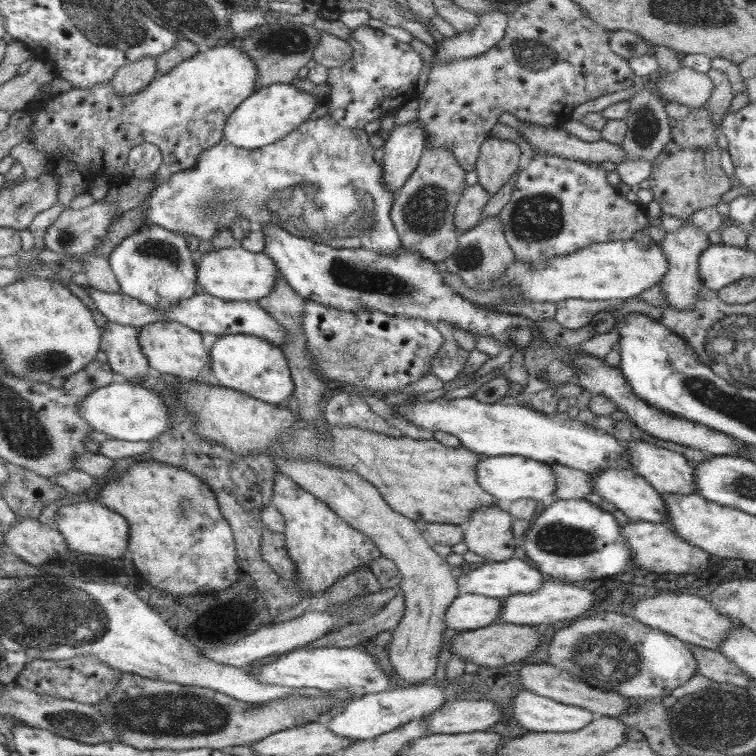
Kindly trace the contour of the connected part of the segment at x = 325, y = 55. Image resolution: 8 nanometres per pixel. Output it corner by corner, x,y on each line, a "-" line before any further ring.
320,31
320,42
314,49
313,60
326,68
342,66
353,53
353,48
343,39

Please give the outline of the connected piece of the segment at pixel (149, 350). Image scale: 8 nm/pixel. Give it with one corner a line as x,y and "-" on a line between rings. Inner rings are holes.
156,321
140,328
138,342
150,369
155,368
162,375
183,380
196,380
204,366
210,364
209,352
204,349
202,334
174,321

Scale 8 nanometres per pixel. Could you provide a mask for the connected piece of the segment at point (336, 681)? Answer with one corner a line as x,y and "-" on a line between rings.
321,647
310,650
300,648
258,669
249,666
249,671
264,686
284,686
294,690
318,689
326,692
345,689
354,697
362,697
390,689
388,676
382,671
382,666
372,656
372,652
355,647

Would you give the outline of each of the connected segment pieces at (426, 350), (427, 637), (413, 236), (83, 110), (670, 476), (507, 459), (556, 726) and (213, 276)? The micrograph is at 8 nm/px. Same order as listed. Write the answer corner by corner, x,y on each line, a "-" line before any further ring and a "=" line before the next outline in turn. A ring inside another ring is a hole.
305,299
301,330
307,338
307,355
319,365
320,378
360,386
368,393
394,392
430,374
431,360
437,355
443,336
434,323
406,318
379,310
338,310
=
284,458
284,464
280,464
276,471
325,502
350,526
369,536
382,555
396,563
402,575
399,590
404,597
405,608
398,627
392,630
388,656
400,679
409,685
424,684
436,672
438,655
444,648
441,635
447,630
444,615
459,595
455,569
429,545
419,522
392,510
378,489
359,474
314,459
=
424,148
418,167
399,188
398,198
391,208
391,219
401,244
417,252
423,259
437,266
458,248
459,232
455,229
454,214
462,197
467,173
446,148
=
216,46
212,50
206,50
206,52
198,52
196,56
191,56
188,60
179,62
169,73
159,73
154,77
154,80
147,86
142,92
137,92
136,95
130,95
129,97
122,98
119,94
115,93
111,83
104,83
102,85
96,85
87,88
73,88
68,92
51,94
48,99
32,99
26,106
27,113
31,115
33,120
34,128
34,138
31,142
34,147
42,149
42,153
51,160
54,164
56,157
68,157
76,163
78,171
80,173
88,175
90,180
90,186
92,182
98,177
106,176
108,177
110,186
120,185
122,182
127,182
130,178
124,176
124,171
129,171
126,166
128,161
128,154
132,151
132,148
140,145
144,142
154,144
158,146
162,154
162,165
159,170
155,173
155,181
159,183
166,182
172,177
172,174
180,172
180,170
185,170
191,168
196,164
200,154
204,153
204,150
212,148
224,138
224,125
226,124
228,116
234,112
234,109
245,99
248,98
255,90
256,77
258,76
258,71
256,68
256,63
248,58
248,55
242,51
239,46
=
647,441
626,442
632,470
645,478
661,495
696,493
693,464
682,453
=
482,455
476,465
476,476
480,486
498,500
517,501
531,498
538,502
555,496
557,482
549,464
528,457
=
523,690
512,703
514,722
532,732
567,733
580,730
595,718
589,710
568,706
=
238,245
220,250
214,249
214,251
202,255
200,264
196,264
196,281
204,288
206,293
222,300
232,302
259,301
272,292
276,282
278,270
276,264
272,261
264,252
253,253

